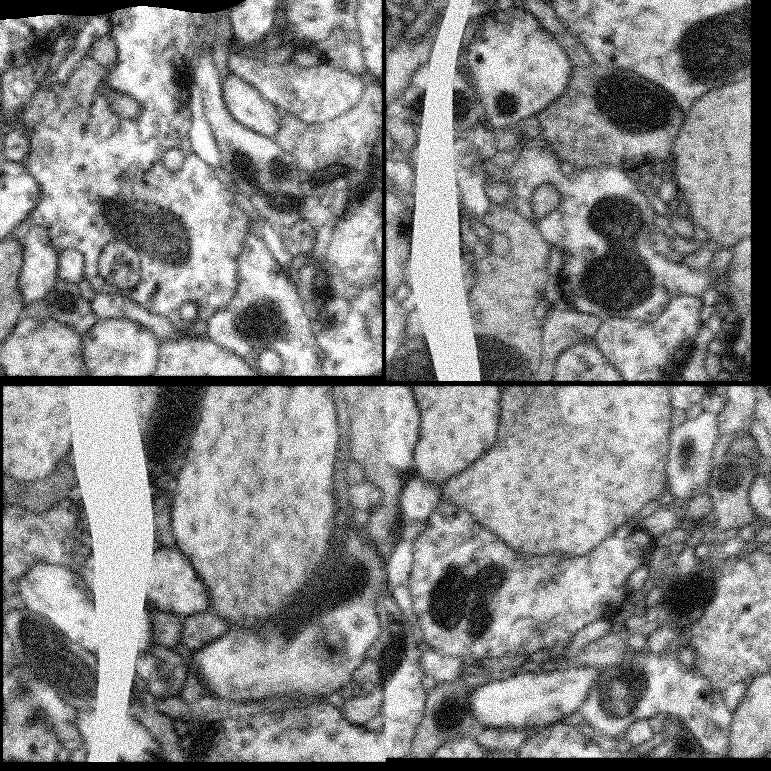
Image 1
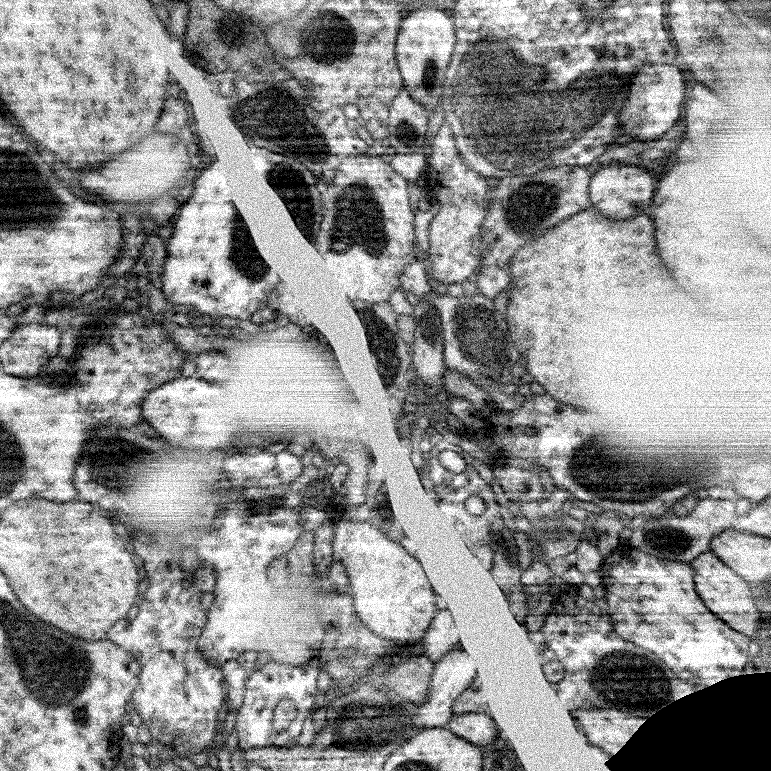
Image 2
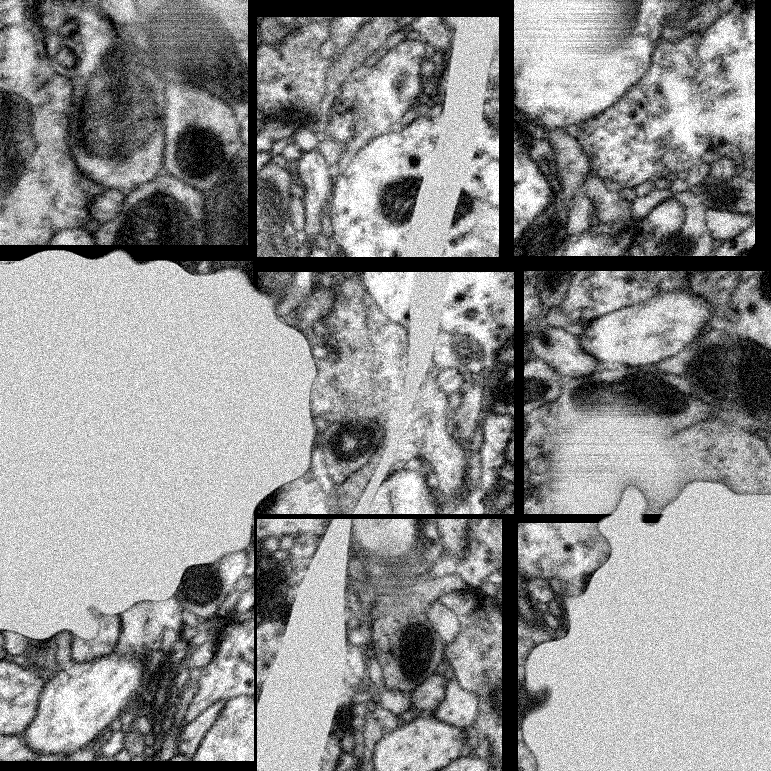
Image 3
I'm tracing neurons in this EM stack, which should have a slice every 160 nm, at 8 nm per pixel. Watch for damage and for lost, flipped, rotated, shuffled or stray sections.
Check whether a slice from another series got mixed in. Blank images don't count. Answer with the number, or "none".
none

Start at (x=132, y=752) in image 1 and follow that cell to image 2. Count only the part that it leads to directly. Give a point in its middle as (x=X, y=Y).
(x=212, y=367)

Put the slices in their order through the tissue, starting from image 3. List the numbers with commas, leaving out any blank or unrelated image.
3, 2, 1

